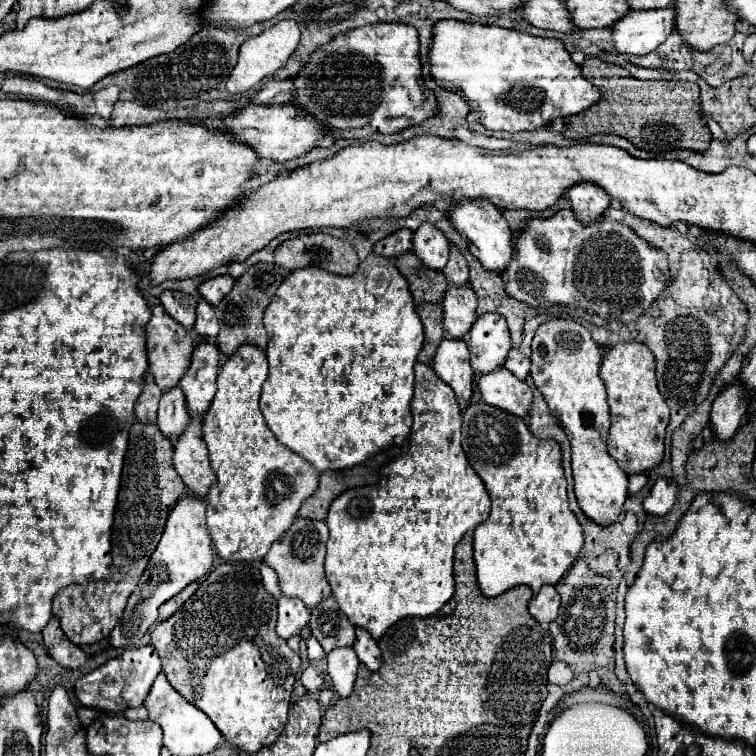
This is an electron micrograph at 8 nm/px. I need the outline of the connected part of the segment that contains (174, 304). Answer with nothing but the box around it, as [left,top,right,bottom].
[161,291,197,331]

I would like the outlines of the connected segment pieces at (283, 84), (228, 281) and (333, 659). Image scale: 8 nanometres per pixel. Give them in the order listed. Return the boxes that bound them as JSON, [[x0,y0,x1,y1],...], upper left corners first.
[[249,81,295,105],[199,275,235,305],[327,647,359,697]]

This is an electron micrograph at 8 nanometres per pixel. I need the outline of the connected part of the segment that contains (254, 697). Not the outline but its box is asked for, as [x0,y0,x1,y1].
[151,563,301,753]

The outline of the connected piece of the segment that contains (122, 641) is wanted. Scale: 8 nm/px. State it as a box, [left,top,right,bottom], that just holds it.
[109,495,213,649]

